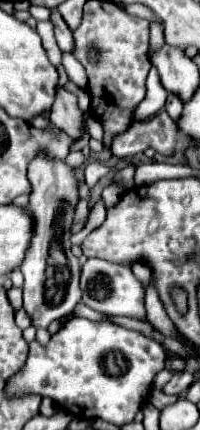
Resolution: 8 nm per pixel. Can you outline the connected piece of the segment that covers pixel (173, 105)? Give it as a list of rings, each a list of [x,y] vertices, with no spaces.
[[[169,94],[169,96],[167,96],[165,110],[169,112],[169,116],[171,116],[173,120],[177,120],[177,118],[181,116],[181,110],[183,110],[183,102],[181,102],[181,98],[177,98],[177,94]]]

